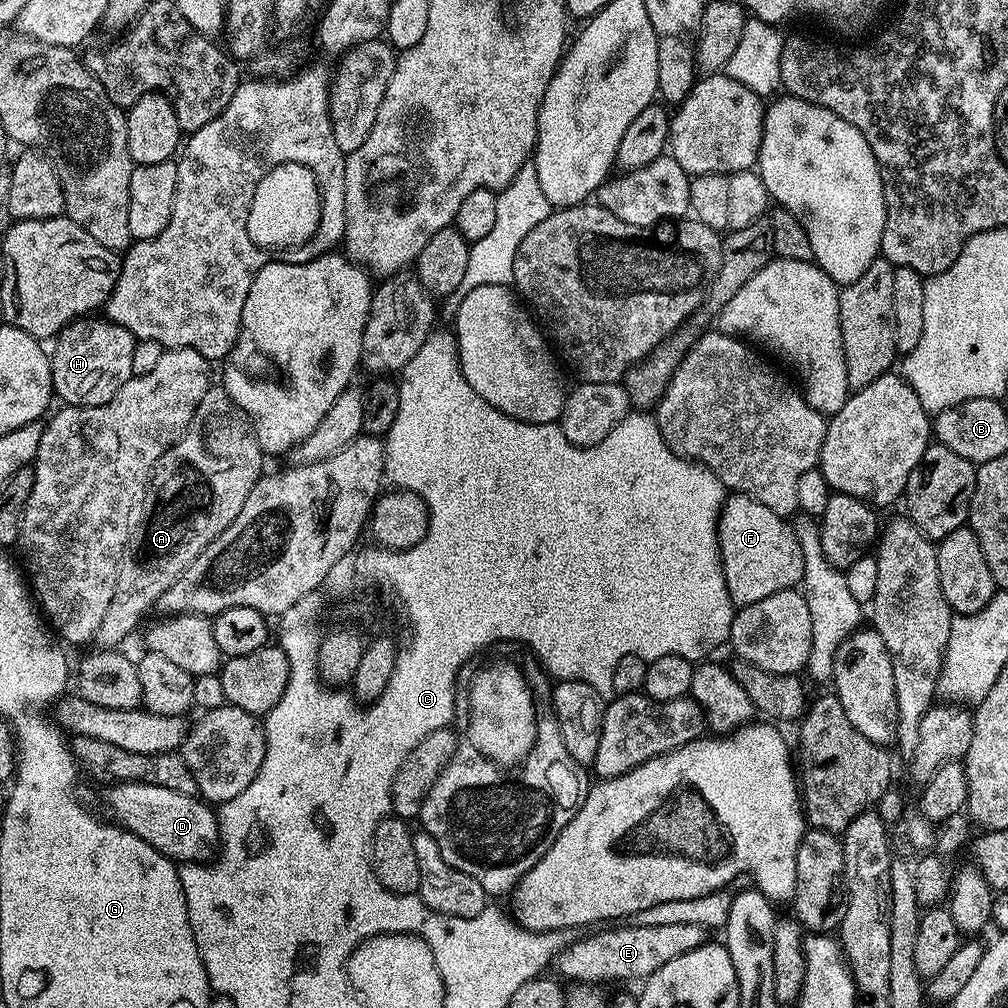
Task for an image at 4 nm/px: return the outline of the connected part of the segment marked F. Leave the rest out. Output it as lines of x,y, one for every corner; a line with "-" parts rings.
732,494
725,499
724,508
720,512
720,523
716,525
722,570
726,578
726,590
730,594
733,605
743,606
762,602
762,598
770,598
770,594
778,594
778,590
796,588
803,578
803,554
798,538
793,532
793,525
774,510
769,510
749,496

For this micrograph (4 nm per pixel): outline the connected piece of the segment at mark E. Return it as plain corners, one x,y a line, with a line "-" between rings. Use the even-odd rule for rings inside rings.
629,923
624,926
608,926
596,930
593,936
581,935
573,944
559,952
554,961
555,975
568,982
600,986
603,980
643,981
654,974
666,962
690,954
698,946
709,943
709,929
693,923
673,923
668,926
640,926

